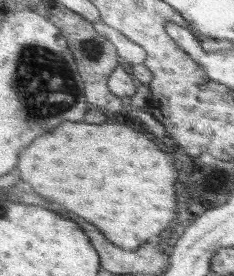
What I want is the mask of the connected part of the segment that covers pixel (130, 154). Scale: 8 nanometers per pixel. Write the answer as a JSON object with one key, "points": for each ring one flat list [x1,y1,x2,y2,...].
{"points":[[60,125,60,129,56,129,56,135,46,133,44,137,40,137,40,141,36,141,36,145,32,145,32,149,24,149,24,157,20,157,18,171,20,179,28,183,34,193,60,203,68,211,78,213,88,223,96,225,108,241,125,250,140,248,142,243,148,243,148,239,156,237,160,229,166,229,178,213,174,199,174,179,178,173,174,169,172,155,160,151,146,135,126,125]]}

